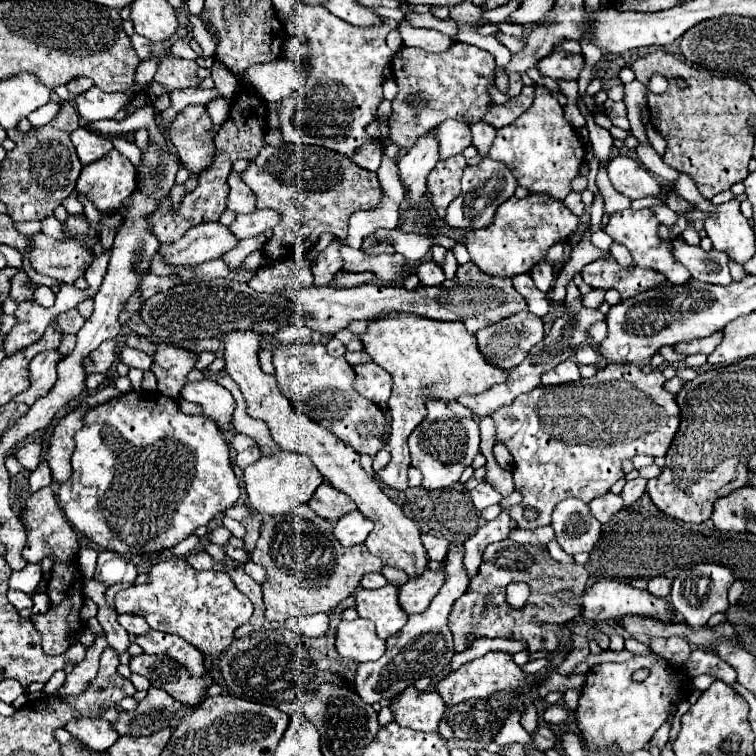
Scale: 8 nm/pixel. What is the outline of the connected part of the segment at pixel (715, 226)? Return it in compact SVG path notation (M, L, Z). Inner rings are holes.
M729 200L721 206L713 206L711 202L697 202L693 204L697 210L705 212L707 214L707 220L705 220L705 232L707 236L711 238L713 242L713 248L717 250L723 250L727 252L735 262L743 264L747 262L751 256L755 256L755 236L753 236L753 228L749 226L747 218L741 214L739 210L739 200Z

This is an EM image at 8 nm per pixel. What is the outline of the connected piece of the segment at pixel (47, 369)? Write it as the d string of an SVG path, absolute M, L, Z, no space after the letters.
M51 350L51 352L39 352L31 364L29 364L29 372L31 372L31 386L17 394L13 400L15 402L23 402L27 406L31 406L39 396L45 396L51 386L55 386L55 376L57 376L57 362L61 360L59 350Z

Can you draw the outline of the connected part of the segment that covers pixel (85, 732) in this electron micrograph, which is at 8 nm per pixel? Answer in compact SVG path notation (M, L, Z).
M77 716L75 720L69 720L65 724L65 730L71 736L79 736L87 746L91 746L95 750L111 748L111 744L115 744L119 738L119 734L111 728L111 722L107 722L103 718Z

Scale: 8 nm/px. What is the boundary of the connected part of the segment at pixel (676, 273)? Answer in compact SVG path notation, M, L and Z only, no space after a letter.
M643 208L643 210L623 210L623 212L615 212L607 226L605 226L605 232L619 244L627 246L627 250L631 252L633 256L633 266L639 266L639 268L649 268L649 270L657 270L661 272L667 282L671 284L685 284L687 280L691 280L691 274L687 272L687 268L683 268L679 262L675 262L673 254L671 254L671 244L669 242L663 242L659 236L657 236L657 218L653 216L653 212L649 208Z

